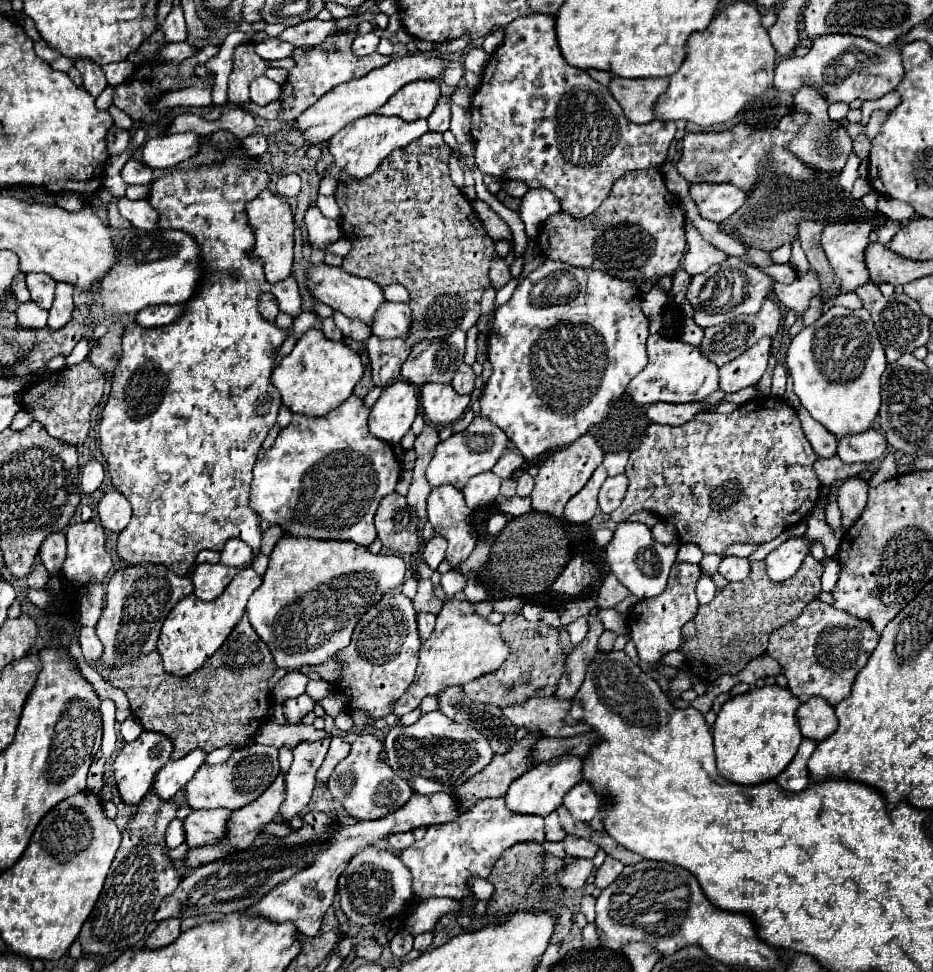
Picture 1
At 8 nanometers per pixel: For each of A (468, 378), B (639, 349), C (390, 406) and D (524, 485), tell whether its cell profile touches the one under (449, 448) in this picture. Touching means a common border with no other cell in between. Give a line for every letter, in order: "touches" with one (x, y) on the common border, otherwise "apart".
A: apart
B: touches (498, 426)
C: apart
D: apart

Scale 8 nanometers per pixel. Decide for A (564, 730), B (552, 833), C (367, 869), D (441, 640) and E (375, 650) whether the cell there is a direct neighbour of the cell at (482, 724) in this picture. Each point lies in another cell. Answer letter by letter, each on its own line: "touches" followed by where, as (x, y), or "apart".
A: touches (508, 719)
B: apart
C: apart
D: touches (448, 687)
E: apart

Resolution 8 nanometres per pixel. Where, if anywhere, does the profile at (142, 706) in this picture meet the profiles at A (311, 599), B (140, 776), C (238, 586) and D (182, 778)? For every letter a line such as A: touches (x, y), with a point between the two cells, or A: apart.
A: touches (261, 639)
B: touches (166, 736)
C: touches (204, 661)
D: touches (189, 752)

